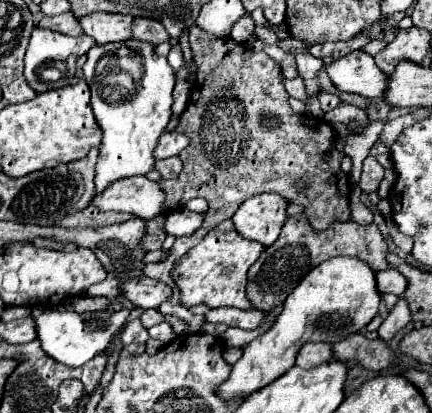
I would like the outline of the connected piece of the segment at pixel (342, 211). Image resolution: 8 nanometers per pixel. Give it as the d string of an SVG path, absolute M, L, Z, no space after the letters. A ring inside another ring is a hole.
M198 26L190 29L188 38L198 72L192 82L188 108L180 116L176 132L186 134L190 144L178 154L184 164L180 176L174 180L158 180L158 184L166 194L162 206L166 213L182 208L196 196L206 198L210 208L204 224L192 236L176 238L168 257L163 262L147 264L144 275L172 288L172 298L162 303L158 310L184 320L189 331L194 333L200 331L204 316L194 316L180 303L180 291L170 275L178 258L196 246L216 224L232 218L246 198L260 192L276 192L294 204L304 204L310 224L322 230L322 224L332 224L336 216L350 216L350 182L340 170L342 152L334 152L328 158L322 156L334 146L332 126L324 118L300 118L288 106L280 64L264 50L250 52L244 42L236 42L230 36L218 38ZM270 118L280 118L280 124L262 126L262 120ZM298 182L306 182L308 186L300 190Z

